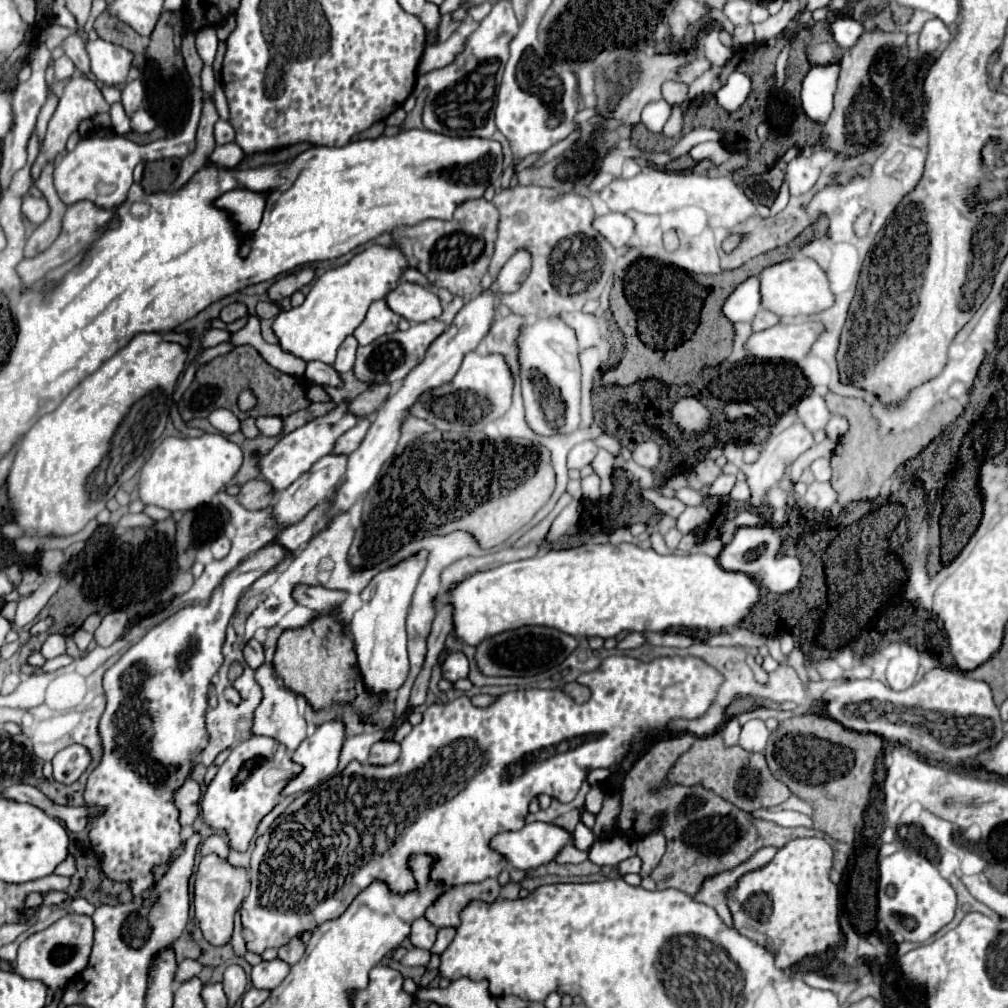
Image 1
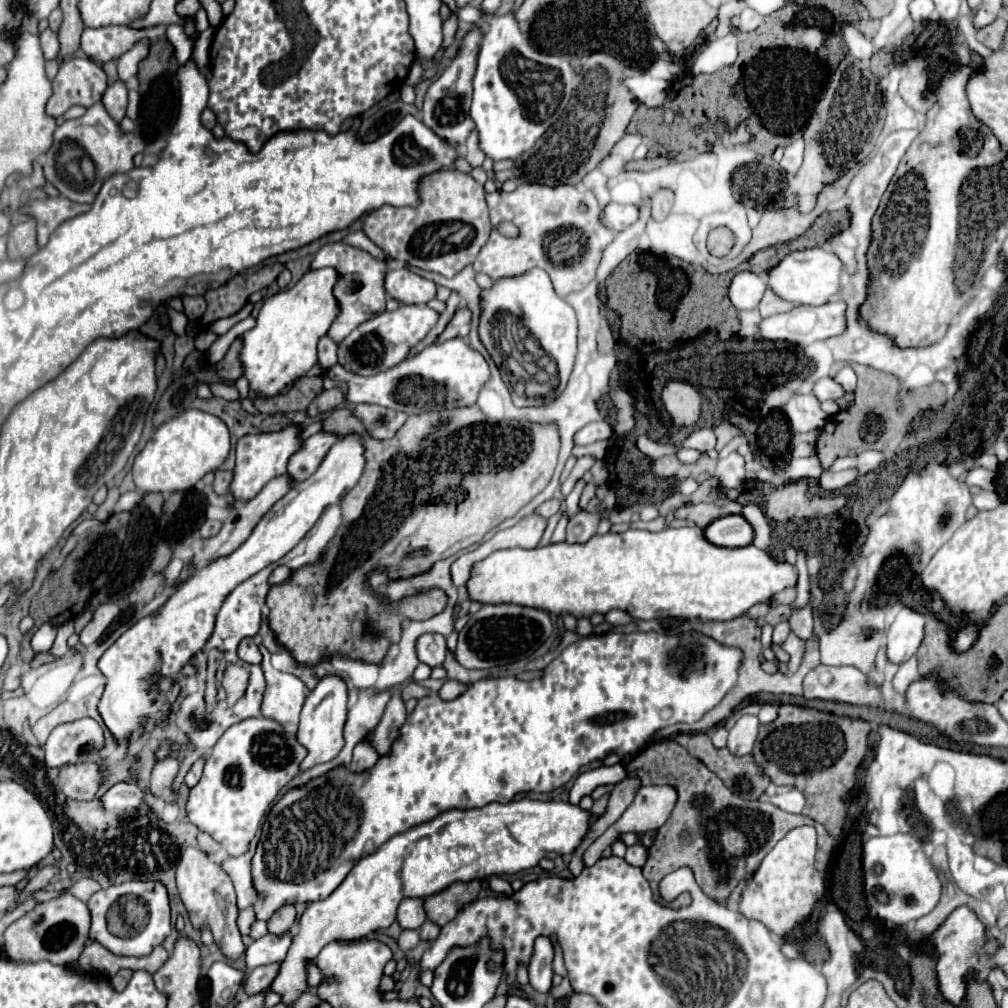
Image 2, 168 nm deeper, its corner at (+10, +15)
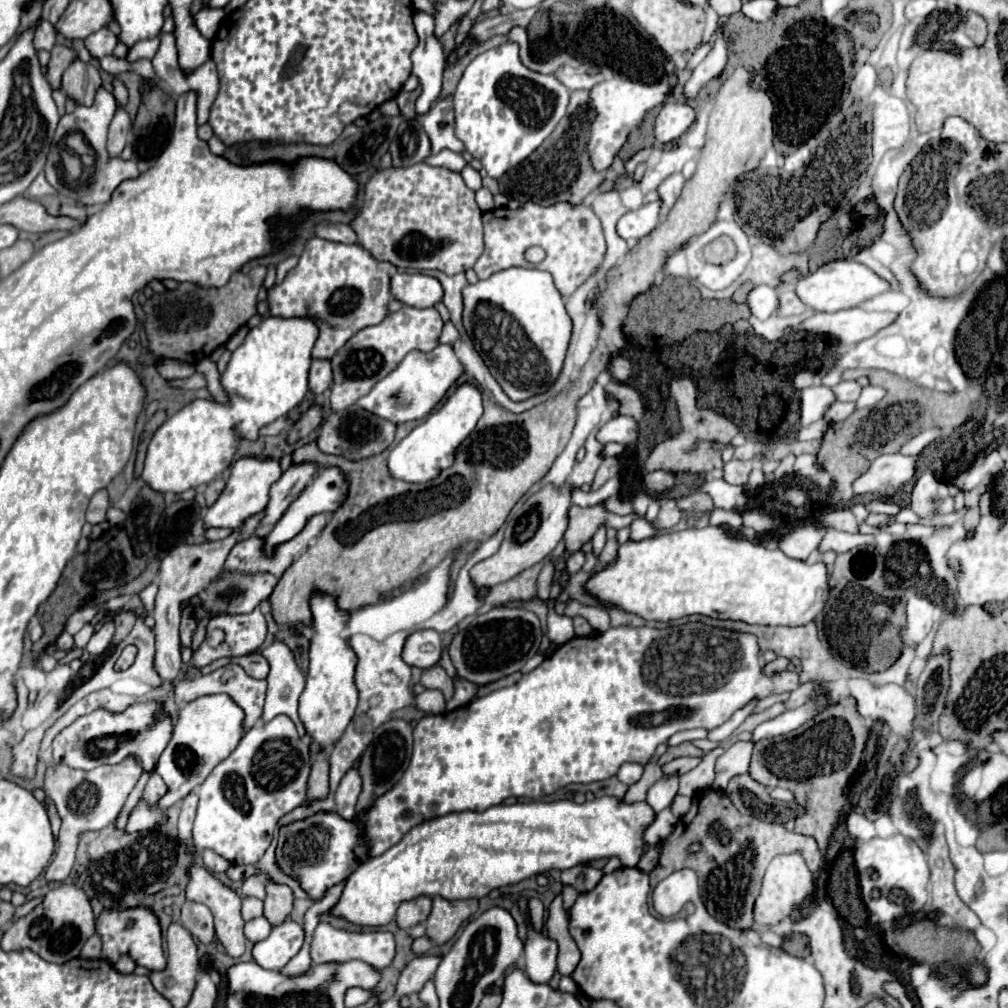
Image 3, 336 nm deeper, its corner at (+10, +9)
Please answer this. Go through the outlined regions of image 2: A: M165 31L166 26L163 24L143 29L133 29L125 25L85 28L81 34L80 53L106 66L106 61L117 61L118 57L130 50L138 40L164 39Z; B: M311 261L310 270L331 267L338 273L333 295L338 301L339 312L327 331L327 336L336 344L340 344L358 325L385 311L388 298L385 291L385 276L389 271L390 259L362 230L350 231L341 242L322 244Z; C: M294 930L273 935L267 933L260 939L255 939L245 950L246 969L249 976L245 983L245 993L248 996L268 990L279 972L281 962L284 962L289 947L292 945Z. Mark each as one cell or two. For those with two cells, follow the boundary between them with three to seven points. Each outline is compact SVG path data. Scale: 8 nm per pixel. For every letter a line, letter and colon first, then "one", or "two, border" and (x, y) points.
A: one
B: two, border (341, 242), (367, 250), (377, 258), (389, 260)
C: two, border (280, 962), (263, 964), (248, 971)

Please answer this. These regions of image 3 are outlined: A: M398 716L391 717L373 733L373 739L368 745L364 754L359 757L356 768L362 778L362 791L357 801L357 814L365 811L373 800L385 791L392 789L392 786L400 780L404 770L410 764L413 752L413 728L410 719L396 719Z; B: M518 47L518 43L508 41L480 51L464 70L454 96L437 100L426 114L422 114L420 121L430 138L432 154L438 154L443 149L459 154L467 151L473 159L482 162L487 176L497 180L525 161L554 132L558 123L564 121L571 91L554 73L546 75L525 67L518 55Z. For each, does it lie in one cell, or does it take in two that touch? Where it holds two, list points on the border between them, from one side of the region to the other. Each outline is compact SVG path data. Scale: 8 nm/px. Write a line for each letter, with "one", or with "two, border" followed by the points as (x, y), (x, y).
A: one
B: two, border (453, 97), (455, 135), (467, 150)

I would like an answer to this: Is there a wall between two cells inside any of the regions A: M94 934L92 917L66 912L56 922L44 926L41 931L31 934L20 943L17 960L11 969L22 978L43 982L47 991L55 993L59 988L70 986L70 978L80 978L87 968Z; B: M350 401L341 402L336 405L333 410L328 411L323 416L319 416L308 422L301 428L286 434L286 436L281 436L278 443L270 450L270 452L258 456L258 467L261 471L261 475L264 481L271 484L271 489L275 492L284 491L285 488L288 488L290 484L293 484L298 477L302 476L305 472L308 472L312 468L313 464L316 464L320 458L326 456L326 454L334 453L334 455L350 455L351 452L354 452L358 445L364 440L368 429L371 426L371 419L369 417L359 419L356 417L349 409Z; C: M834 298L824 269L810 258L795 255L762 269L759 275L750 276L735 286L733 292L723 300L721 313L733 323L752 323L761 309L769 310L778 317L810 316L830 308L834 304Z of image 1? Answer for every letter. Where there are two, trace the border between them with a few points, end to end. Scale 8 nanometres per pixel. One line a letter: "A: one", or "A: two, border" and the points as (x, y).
A: one
B: two, border (359, 419), (336, 440), (331, 450), (332, 452)
C: two, border (758, 275), (759, 292), (761, 308)

